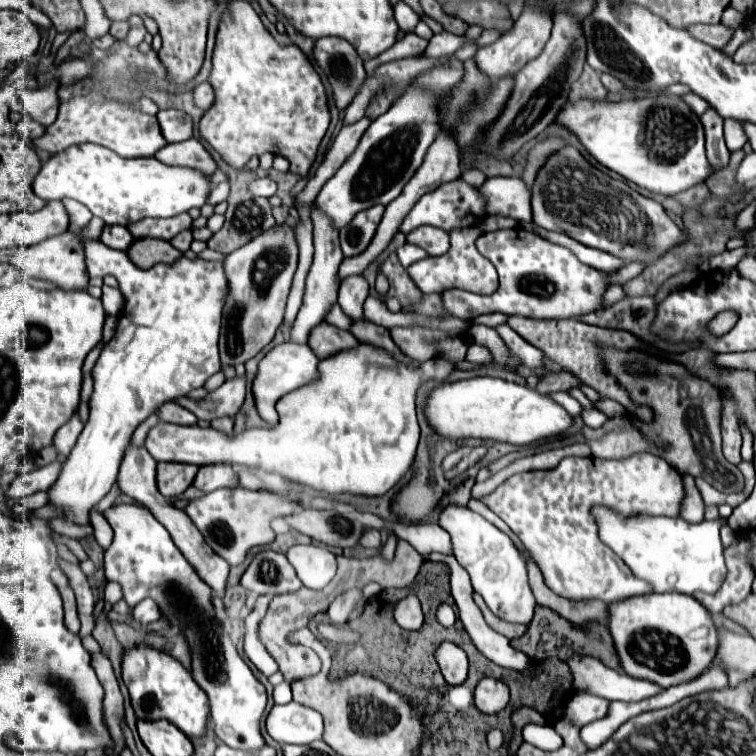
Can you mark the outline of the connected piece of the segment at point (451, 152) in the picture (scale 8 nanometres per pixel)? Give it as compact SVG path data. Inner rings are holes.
M439 133L437 139L433 141L433 145L429 147L423 165L417 169L417 173L411 177L411 181L403 187L401 195L399 195L393 203L389 203L389 205L385 207L383 219L381 219L381 223L379 223L379 227L377 227L377 233L375 233L371 245L365 249L365 253L361 253L361 255L357 255L357 257L345 259L345 261L341 263L339 277L345 279L345 277L349 277L349 275L361 275L363 269L389 245L389 241L391 241L393 235L397 233L397 225L401 225L401 217L405 217L405 213L409 213L409 209L411 209L425 193L437 189L439 185L443 185L443 183L447 183L447 181L457 179L459 175L461 175L461 151L457 149L457 145L453 145L453 141L449 141L449 139L445 137L445 133Z

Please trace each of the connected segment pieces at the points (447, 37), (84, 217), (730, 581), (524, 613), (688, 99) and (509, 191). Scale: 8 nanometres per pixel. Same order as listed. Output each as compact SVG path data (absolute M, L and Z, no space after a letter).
M439 33L439 35L433 35L427 49L425 49L425 55L427 57L443 57L443 55L453 55L461 45L465 43L465 37L459 37L459 35L453 35L453 33Z
M65 199L63 205L65 205L65 209L67 209L69 217L71 217L69 231L73 231L73 233L79 233L79 231L87 225L87 221L93 217L81 203L77 203L77 201L73 201L73 199Z
M743 533L735 535L735 541L725 549L725 563L727 563L727 579L715 595L695 593L699 603L703 603L713 615L719 615L725 605L733 605L743 601L751 593L751 583L755 579L755 569L749 563L747 553L751 551L751 539Z
M457 505L447 507L441 513L439 525L451 535L455 559L467 569L467 573L471 575L473 589L485 599L487 607L505 621L529 624L533 619L537 602L529 587L527 563L517 551L511 537L507 537L481 515Z
M687 93L687 95L683 95L681 99L683 99L683 101L693 109L693 113L697 113L697 115L701 115L701 113L705 113L705 109L709 109L709 103L707 103L705 99L693 95L693 93Z
M489 177L479 195L485 199L487 215L513 217L515 221L531 221L529 189L519 177Z

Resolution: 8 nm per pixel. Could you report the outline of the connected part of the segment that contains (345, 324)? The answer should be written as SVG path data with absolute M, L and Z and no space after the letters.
M335 305L331 311L329 311L329 317L327 317L327 323L331 323L331 325L335 325L335 327L339 327L339 329L351 329L351 319L349 317L345 317L345 313L341 311L341 307L339 305Z

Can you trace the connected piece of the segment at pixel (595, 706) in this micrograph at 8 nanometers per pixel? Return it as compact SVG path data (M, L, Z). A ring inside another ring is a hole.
M575 693L573 699L567 703L563 717L577 727L583 727L591 721L603 719L609 711L609 701L597 697L593 693Z

